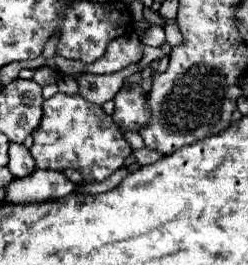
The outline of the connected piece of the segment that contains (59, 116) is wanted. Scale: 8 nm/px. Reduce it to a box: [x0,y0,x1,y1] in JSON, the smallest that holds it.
[31,92,131,182]

